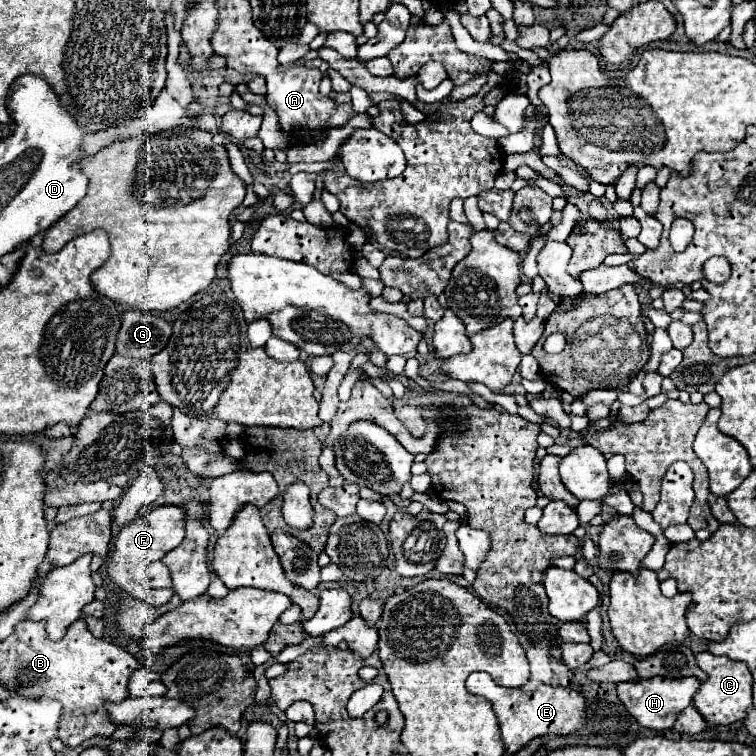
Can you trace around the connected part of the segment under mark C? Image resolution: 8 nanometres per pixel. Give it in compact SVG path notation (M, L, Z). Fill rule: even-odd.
M710 652L696 654L698 666L708 674L708 680L694 696L694 706L708 724L732 724L746 718L746 710L752 706L752 672L744 662L734 662L726 656L714 656Z

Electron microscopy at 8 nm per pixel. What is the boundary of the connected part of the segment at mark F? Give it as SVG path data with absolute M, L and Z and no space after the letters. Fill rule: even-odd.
M162 504L156 506L150 514L132 520L128 526L124 526L114 542L114 552L108 564L108 576L130 596L150 604L150 606L162 606L166 604L172 596L172 588L162 588L162 590L152 590L152 588L140 588L138 582L130 582L130 570L142 564L150 564L154 560L160 560L168 550L176 548L184 538L184 512L180 506L174 504ZM166 594L166 596L164 596ZM166 598L166 600L164 600Z

